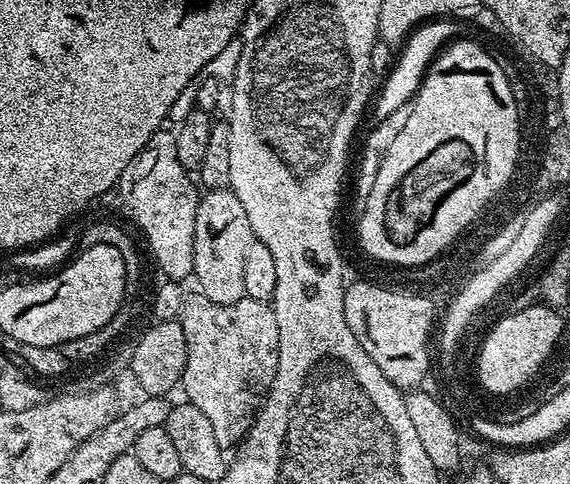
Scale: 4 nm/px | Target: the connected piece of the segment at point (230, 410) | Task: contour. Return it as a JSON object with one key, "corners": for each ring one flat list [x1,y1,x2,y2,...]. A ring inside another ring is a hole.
{"corners":[[188,294,178,319,182,334,186,334,186,370,182,389,188,395,185,396,187,403,198,406,210,421,218,446,235,449,260,413,278,370,278,318,274,318,271,303,263,300,245,298,233,304,219,304,199,294]]}

